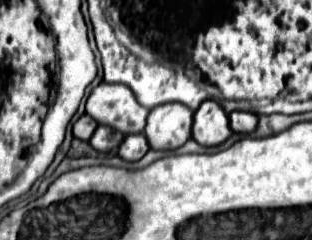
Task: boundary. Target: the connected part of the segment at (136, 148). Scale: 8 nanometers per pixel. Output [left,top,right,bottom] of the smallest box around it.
[119,134,149,162]

